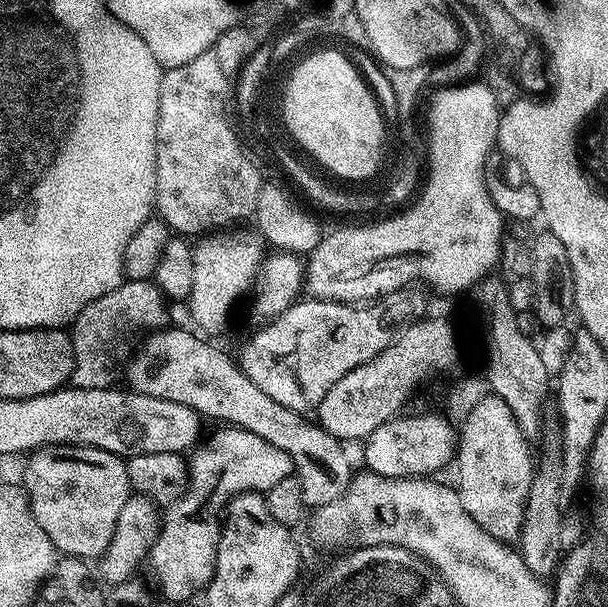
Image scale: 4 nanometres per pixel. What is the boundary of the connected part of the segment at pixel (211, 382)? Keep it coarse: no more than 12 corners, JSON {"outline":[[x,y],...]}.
{"outline":[[187,329],[148,332],[126,384],[289,455],[308,507],[347,489],[344,442]]}

